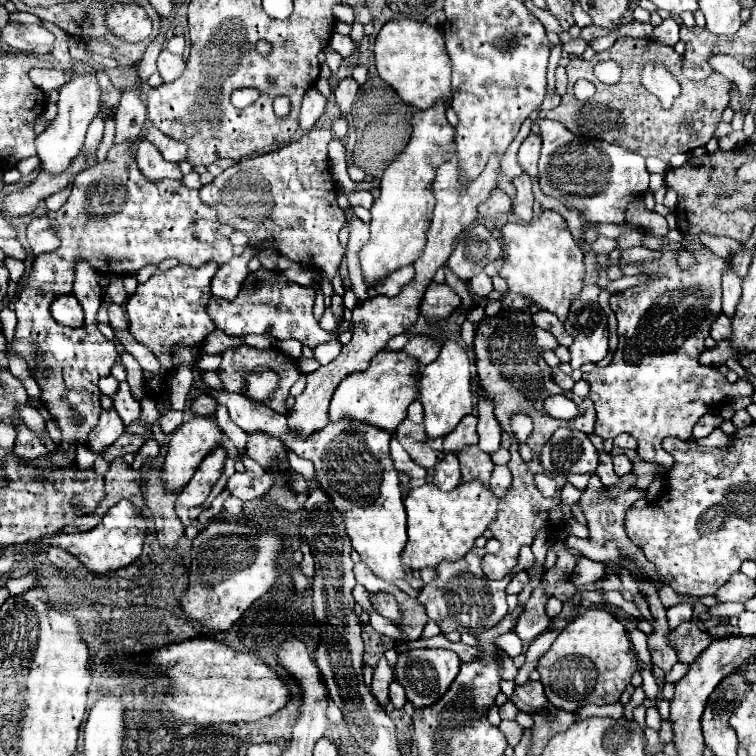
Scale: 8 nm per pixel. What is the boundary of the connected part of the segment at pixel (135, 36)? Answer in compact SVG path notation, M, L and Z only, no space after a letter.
M116 4L106 14L106 26L128 42L144 40L152 32L150 18L138 4Z

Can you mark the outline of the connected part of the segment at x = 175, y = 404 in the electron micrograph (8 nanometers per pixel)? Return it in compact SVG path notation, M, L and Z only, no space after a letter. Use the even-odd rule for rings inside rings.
M187 366L177 368L169 379L167 392L171 408L183 410L193 382L193 373Z

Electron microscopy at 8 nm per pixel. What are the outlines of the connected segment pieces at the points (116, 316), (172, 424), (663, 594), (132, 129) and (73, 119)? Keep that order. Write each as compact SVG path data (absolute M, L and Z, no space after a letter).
M110 304L110 306L108 306L108 316L110 316L110 326L112 326L114 330L128 330L126 312L124 312L122 306Z
M168 412L168 414L164 414L162 416L162 420L160 420L160 426L162 426L162 432L164 434L170 434L170 432L174 432L180 424L182 424L182 416L184 416L184 412Z
M665 586L658 591L659 598L667 609L678 603L695 604L700 602L700 598L692 595L682 595L676 593L670 586Z
M124 88L116 110L116 140L128 140L128 138L138 140L144 130L144 124L146 124L146 104L140 100L138 88Z
M90 74L76 76L68 84L62 86L60 100L58 100L58 116L36 138L36 150L38 150L38 158L42 160L42 170L50 174L60 174L70 164L70 160L84 146L84 134L88 130L88 124L98 112L100 112L100 86L98 86L96 76L90 76Z

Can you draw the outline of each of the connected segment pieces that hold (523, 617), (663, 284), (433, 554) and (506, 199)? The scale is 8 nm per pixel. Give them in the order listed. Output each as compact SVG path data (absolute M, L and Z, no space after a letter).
M544 576L538 578L540 584L532 590L532 596L530 600L526 602L524 606L524 612L520 614L518 618L518 624L516 624L516 634L520 636L522 642L532 642L534 638L538 638L542 632L548 630L550 626L550 618L546 616L544 612L544 604L548 600L546 592L544 592Z
M692 242L686 248L698 260L688 270L680 270L676 264L676 252L668 250L668 252L662 252L658 260L646 262L646 270L644 270L644 272L664 272L662 278L656 278L648 284L640 284L610 296L610 308L614 310L618 320L618 338L620 338L618 350L608 366L600 366L594 372L582 376L590 384L590 400L596 406L594 432L602 438L616 438L618 434L628 432L638 440L636 450L642 460L660 464L666 468L674 465L674 459L660 448L664 438L672 436L680 440L690 440L692 426L698 422L700 416L710 411L710 406L719 403L721 407L726 400L733 400L736 396L752 396L752 384L746 378L740 378L738 382L730 384L716 368L704 368L698 364L700 352L706 349L704 340L710 336L712 320L716 320L716 316L722 312L720 278L728 260L712 254L700 242Z
M470 480L458 484L450 492L442 492L434 484L424 484L412 488L404 500L408 512L408 542L402 552L406 568L424 568L436 566L442 560L458 560L474 548L476 538L496 520L498 498L490 486L484 486L480 480Z
M494 188L492 194L490 194L490 198L480 204L478 212L480 212L480 218L496 218L500 214L510 212L510 206L512 206L510 196L504 190Z

